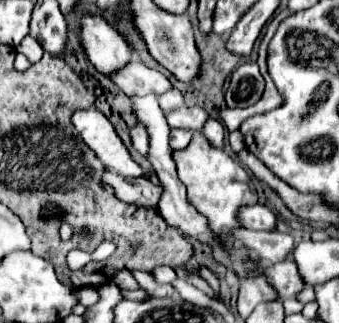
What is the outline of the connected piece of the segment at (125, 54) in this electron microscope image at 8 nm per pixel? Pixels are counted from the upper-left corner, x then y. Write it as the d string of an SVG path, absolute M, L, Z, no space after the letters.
M99 16L83 18L81 44L91 64L105 76L121 70L121 66L129 64L129 60L133 58L133 52L129 50L121 34Z

